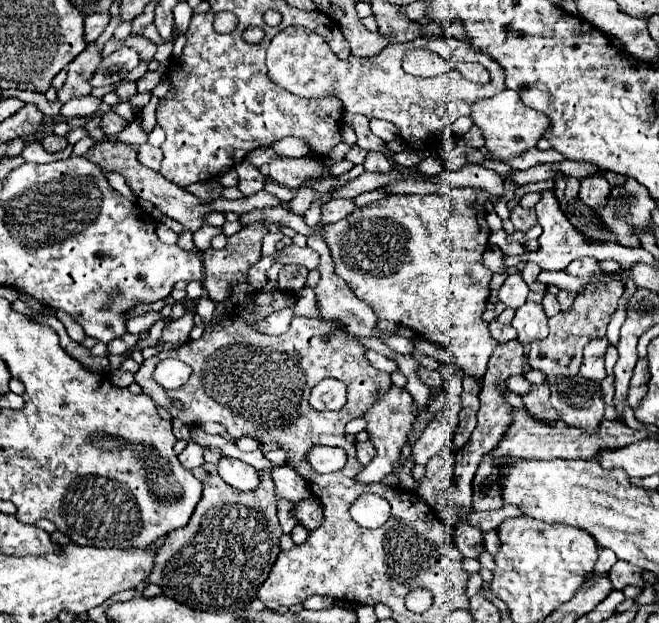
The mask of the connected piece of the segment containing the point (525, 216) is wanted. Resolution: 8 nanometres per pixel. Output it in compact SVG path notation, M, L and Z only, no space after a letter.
M516 206L516 222L512 222L518 232L528 232L536 224L536 214L534 210L524 210Z

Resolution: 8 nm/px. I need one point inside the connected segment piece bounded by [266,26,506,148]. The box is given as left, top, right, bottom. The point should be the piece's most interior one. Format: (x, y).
(298, 59)

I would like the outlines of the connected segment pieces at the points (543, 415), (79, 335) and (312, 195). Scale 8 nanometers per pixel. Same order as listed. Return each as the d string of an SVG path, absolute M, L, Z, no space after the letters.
M544 382L540 386L534 386L534 392L522 396L524 404L526 404L526 410L534 416L534 418L540 418L540 420L548 420L548 422L554 422L558 420L558 414L554 410L554 406L550 404L550 384Z
M64 318L64 326L66 326L66 330L68 330L68 336L72 338L72 340L76 340L76 342L82 342L84 340L84 330L82 330L82 326L80 324L76 324L74 320L70 320L70 318Z
M304 186L304 188L300 188L298 190L298 194L296 194L296 198L294 200L290 200L288 204L290 204L290 208L296 212L296 214L304 214L314 202L318 200L318 194L312 190L312 188L308 188L308 186Z

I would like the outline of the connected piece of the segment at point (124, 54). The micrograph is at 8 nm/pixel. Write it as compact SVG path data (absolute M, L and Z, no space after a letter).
M122 46L120 50L112 52L108 58L104 58L92 78L92 86L108 86L114 84L118 80L122 80L124 76L128 76L130 70L134 70L140 64L140 54L130 48L130 46Z

